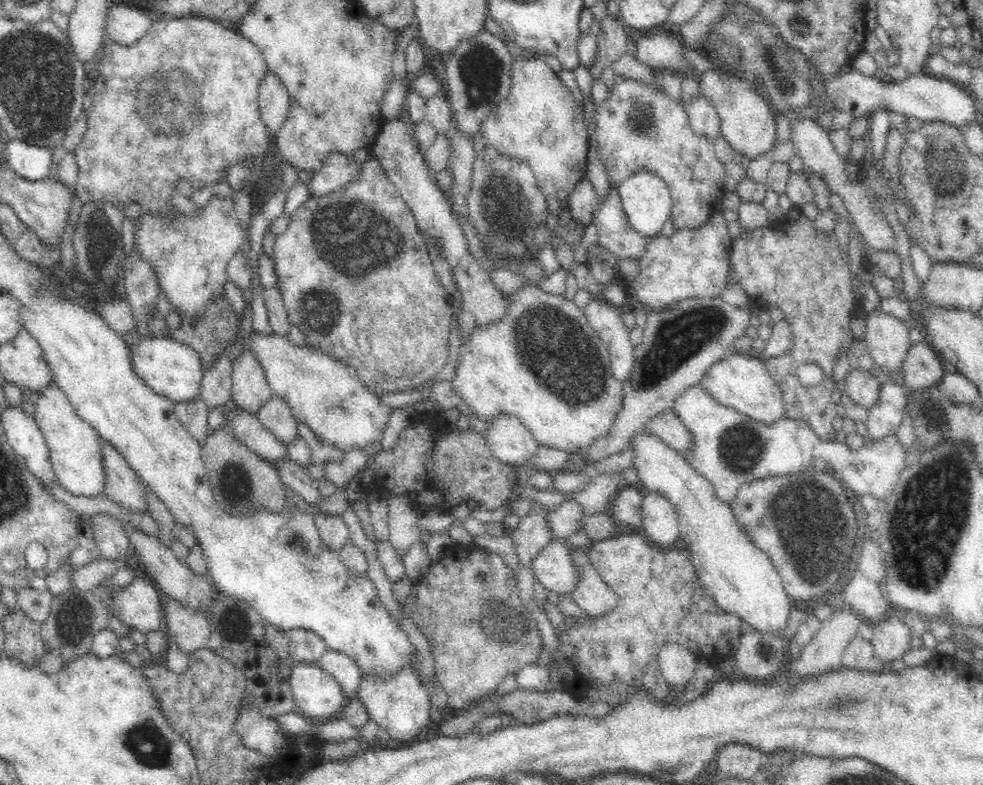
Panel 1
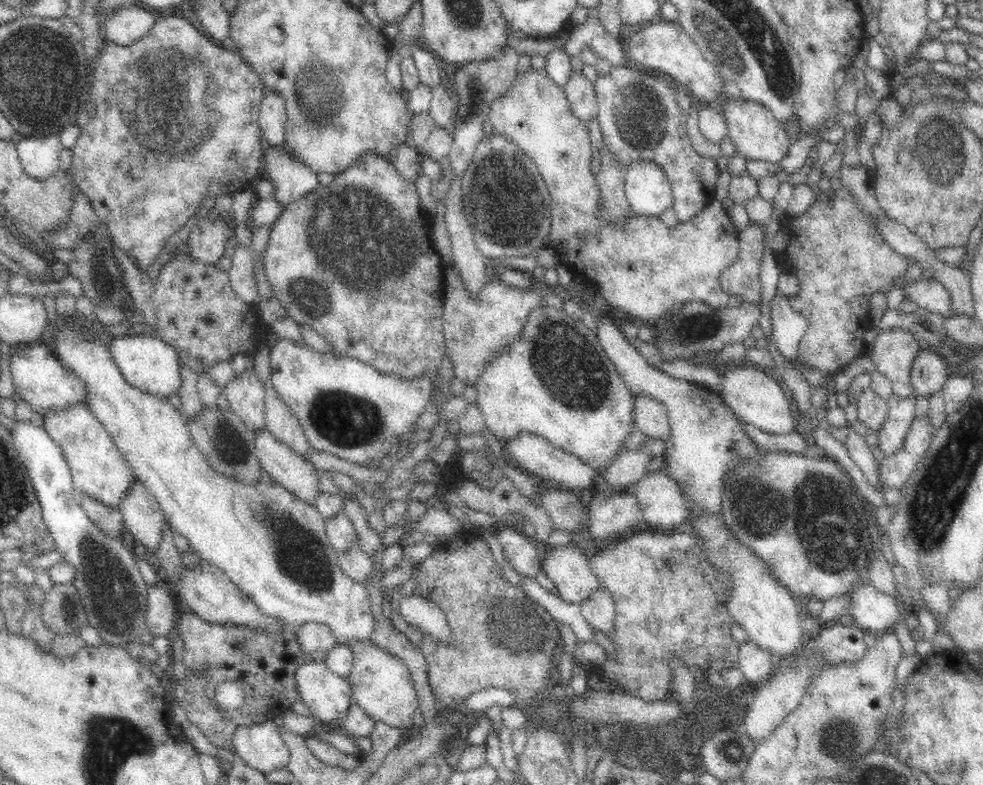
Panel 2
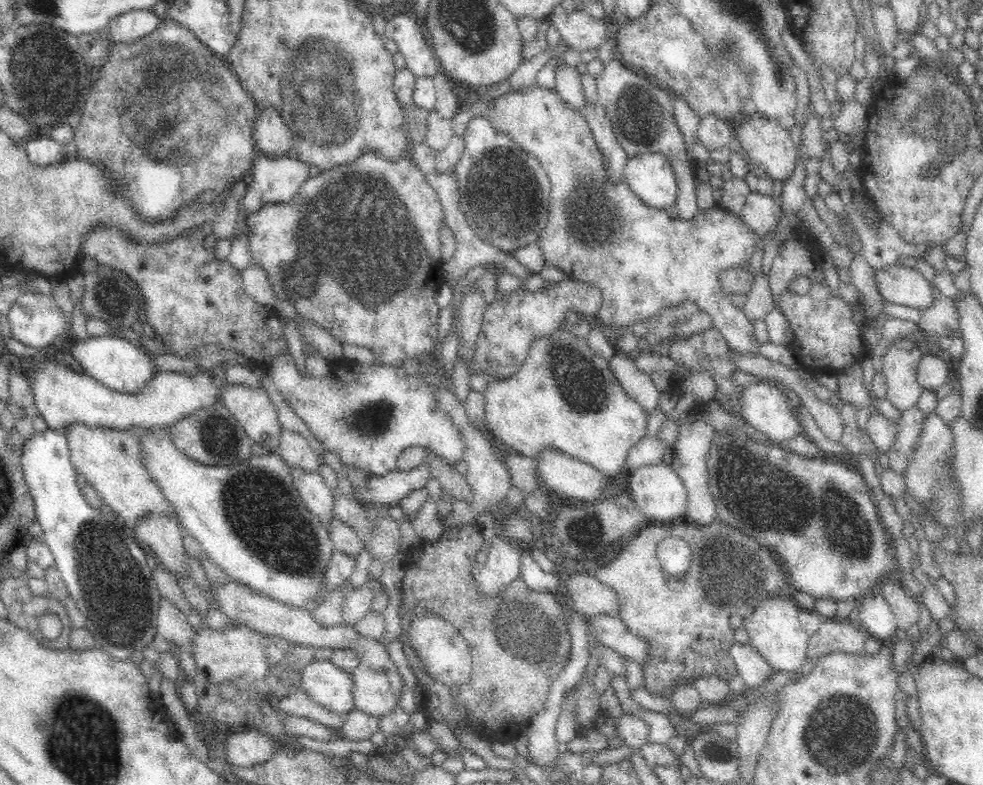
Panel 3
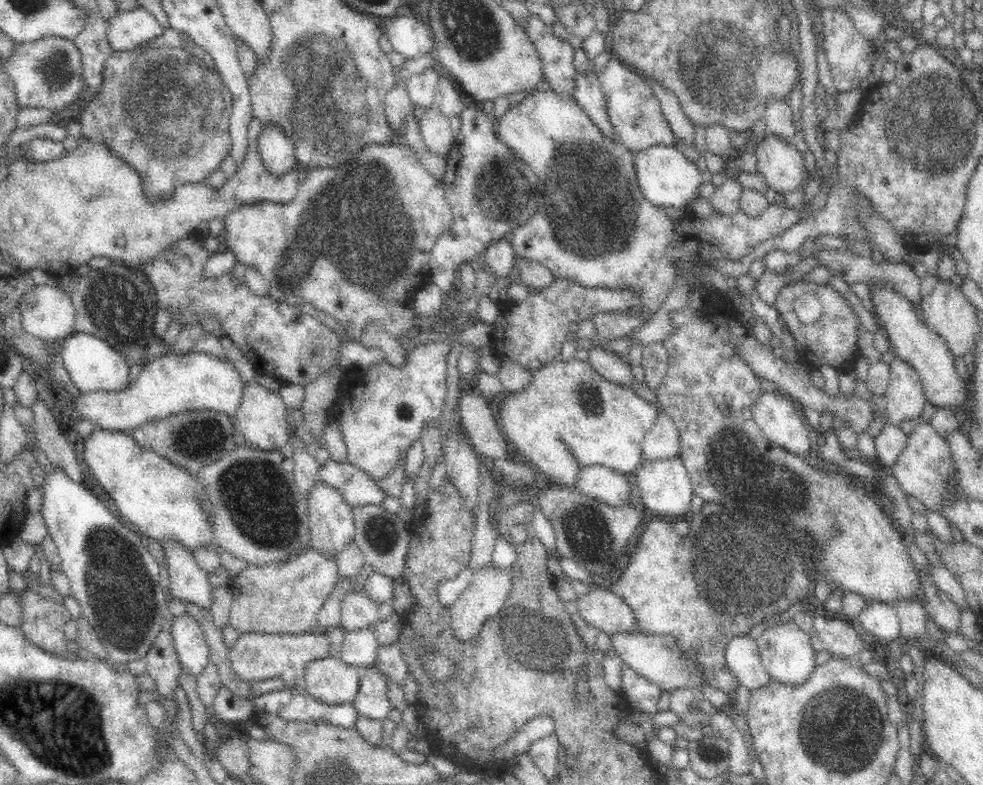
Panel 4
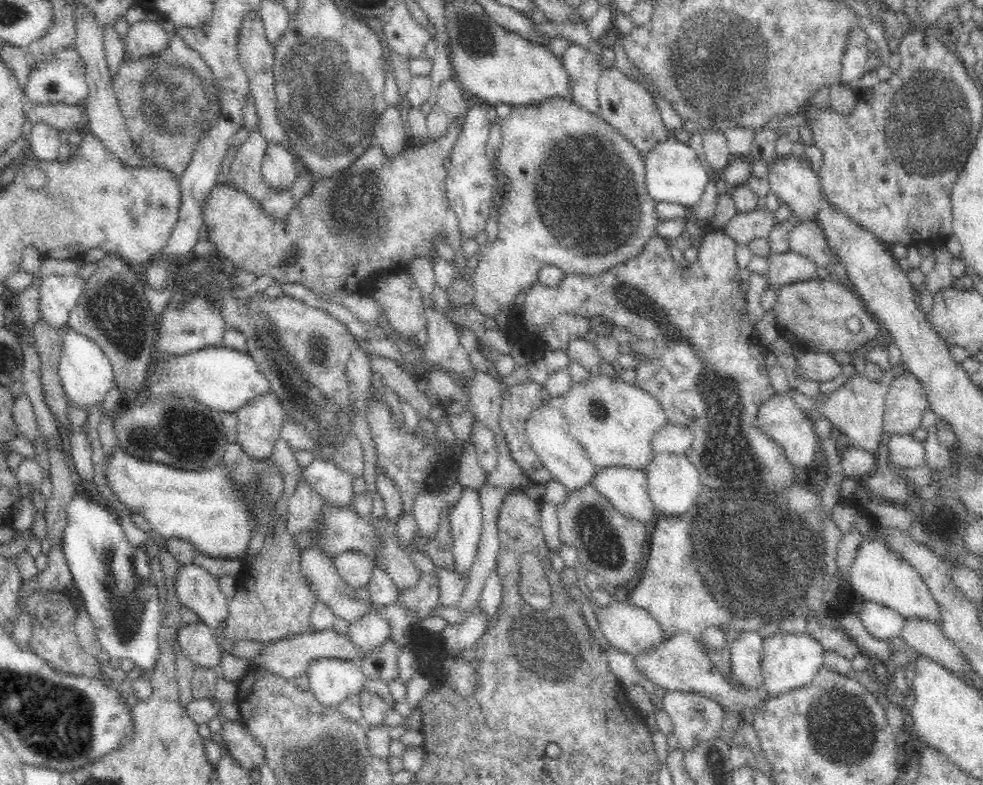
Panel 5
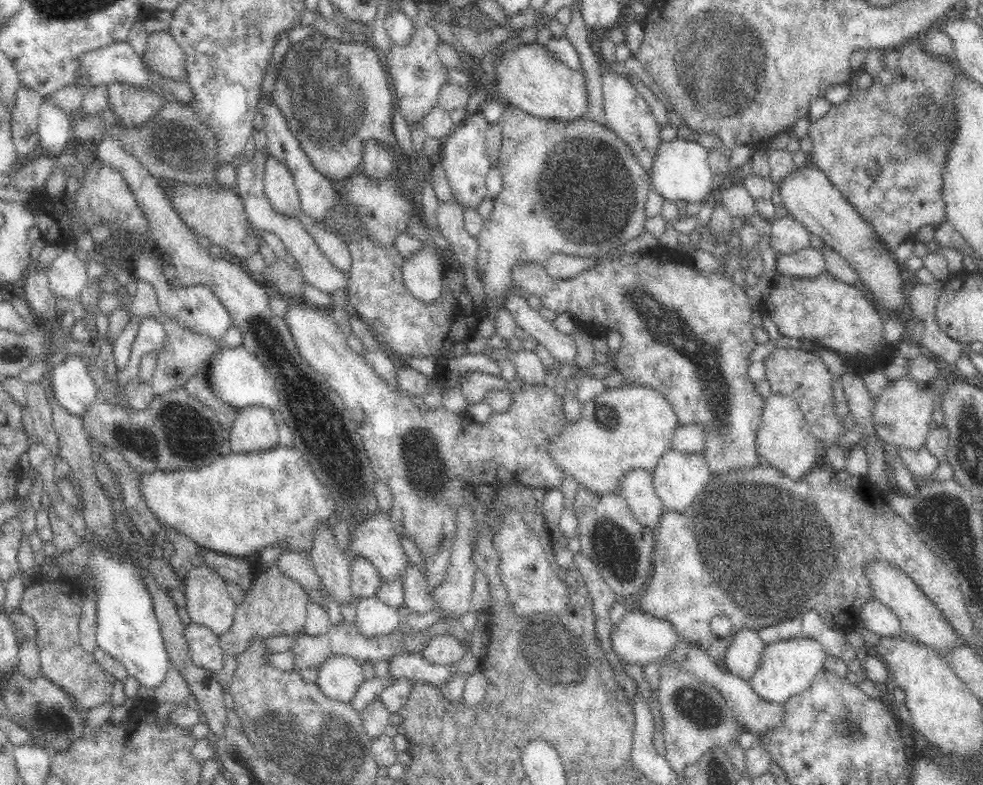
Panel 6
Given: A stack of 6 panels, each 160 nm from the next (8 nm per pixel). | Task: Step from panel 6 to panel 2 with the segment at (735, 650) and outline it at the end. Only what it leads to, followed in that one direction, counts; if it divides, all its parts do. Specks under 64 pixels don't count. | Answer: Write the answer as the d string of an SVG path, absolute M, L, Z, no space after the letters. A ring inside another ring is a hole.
M750 639L739 644L739 669L747 680L749 687L765 683L774 672L773 652L754 644Z

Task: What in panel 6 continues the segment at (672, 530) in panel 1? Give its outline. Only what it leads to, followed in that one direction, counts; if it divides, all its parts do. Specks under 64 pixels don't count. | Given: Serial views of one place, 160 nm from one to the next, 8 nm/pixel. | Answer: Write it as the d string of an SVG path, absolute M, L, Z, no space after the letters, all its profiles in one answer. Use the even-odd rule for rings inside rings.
M668 449L654 466L652 472L652 484L654 492L658 495L662 505L662 514L665 512L686 512L690 504L698 500L702 495L708 480L710 480L710 469L706 465L702 453L683 453Z

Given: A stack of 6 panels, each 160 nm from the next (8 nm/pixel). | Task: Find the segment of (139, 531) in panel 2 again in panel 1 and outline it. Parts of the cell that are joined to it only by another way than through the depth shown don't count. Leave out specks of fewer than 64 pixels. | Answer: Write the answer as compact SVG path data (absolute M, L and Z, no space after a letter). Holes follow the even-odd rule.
M100 438L100 451L102 451L102 467L104 467L102 494L130 511L145 510L144 484L126 462L125 456L122 456L113 444L102 438Z

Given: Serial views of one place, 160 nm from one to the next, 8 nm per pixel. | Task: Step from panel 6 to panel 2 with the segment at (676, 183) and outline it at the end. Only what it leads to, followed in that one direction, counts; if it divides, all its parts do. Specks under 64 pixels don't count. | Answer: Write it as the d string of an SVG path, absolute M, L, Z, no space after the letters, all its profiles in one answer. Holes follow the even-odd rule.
M640 161L625 169L625 197L638 217L661 217L671 207L672 191L657 164Z

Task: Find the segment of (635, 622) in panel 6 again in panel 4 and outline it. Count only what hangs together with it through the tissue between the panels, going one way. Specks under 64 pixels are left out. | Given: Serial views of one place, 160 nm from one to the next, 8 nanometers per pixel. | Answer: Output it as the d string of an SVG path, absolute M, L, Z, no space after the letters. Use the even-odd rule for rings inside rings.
M593 582L590 590L576 600L576 608L581 618L599 631L607 634L636 631L632 609L610 588L604 590Z

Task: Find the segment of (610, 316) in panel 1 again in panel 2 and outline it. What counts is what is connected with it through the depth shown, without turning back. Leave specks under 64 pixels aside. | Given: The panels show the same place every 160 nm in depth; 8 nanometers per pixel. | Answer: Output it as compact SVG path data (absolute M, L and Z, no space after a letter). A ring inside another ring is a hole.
M596 314L596 322L595 330L600 345L629 391L633 395L648 395L667 408L672 429L670 438L665 442L667 470L697 510L703 508L710 512L720 512L727 476L742 463L759 461L764 453L771 450L758 447L743 430L741 422L726 406L718 392L699 383L672 377L648 364L605 314Z

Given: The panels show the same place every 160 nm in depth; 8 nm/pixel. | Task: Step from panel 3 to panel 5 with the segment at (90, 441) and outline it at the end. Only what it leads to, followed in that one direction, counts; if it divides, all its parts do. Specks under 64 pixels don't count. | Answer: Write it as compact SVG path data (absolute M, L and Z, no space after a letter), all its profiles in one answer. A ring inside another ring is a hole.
M117 444L111 453L104 453L104 478L112 494L130 514L140 514L148 521L151 532L160 534L166 540L180 539L194 545L202 554L212 558L237 559L248 546L252 534L252 515L242 501L242 493L234 491L228 471L222 463L201 471L187 471L173 468L154 460L144 460L126 452Z

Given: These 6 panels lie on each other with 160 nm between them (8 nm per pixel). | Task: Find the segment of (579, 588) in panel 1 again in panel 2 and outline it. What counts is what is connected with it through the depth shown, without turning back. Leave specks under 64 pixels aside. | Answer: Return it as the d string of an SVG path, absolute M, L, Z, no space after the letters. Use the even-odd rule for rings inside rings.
M600 585L586 600L580 602L579 607L582 617L589 626L597 628L608 636L612 634L617 604L607 588Z

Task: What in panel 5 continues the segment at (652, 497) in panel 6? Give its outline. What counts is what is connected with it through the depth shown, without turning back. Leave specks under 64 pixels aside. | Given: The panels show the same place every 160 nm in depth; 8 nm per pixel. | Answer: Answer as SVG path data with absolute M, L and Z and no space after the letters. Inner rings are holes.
M626 467L602 468L594 472L590 486L624 516L643 523L648 522L652 514L656 516L648 496L645 471Z

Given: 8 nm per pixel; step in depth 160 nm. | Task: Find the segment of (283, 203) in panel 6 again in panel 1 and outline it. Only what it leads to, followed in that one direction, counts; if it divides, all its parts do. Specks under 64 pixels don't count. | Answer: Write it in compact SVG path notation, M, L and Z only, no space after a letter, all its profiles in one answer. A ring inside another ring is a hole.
M266 70L258 88L258 104L261 119L266 125L271 138L282 126L288 116L290 97L280 77L271 70Z

